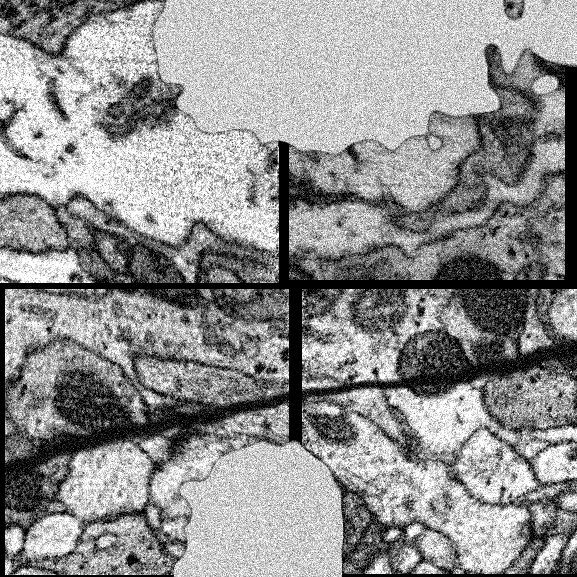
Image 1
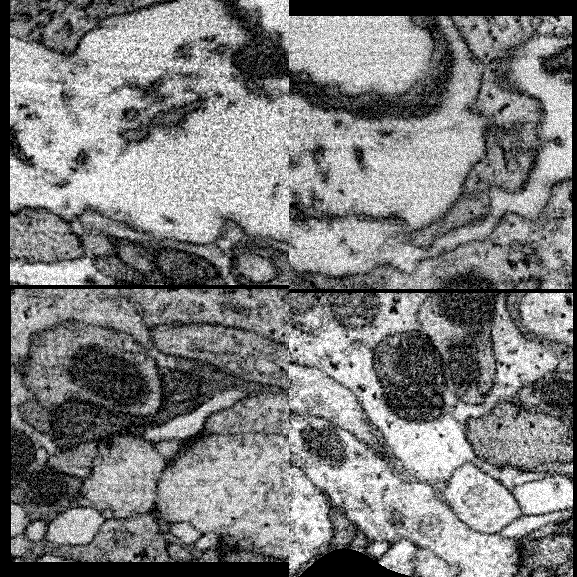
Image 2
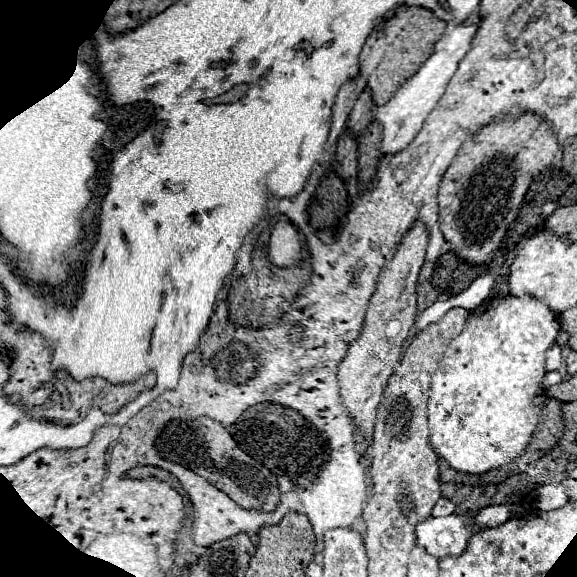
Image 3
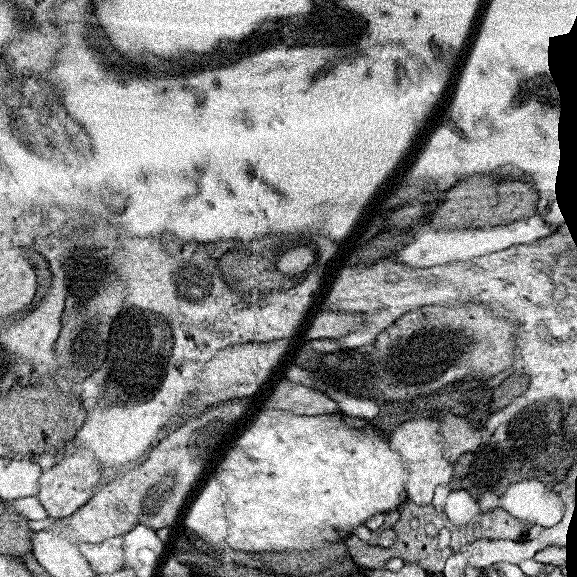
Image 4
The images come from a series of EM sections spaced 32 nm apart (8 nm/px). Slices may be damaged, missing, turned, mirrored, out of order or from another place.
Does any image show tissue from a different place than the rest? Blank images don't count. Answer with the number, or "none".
none

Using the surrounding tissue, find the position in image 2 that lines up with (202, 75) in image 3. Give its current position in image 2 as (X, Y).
(176, 78)

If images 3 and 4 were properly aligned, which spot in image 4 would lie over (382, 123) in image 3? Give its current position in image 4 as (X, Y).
(420, 235)

